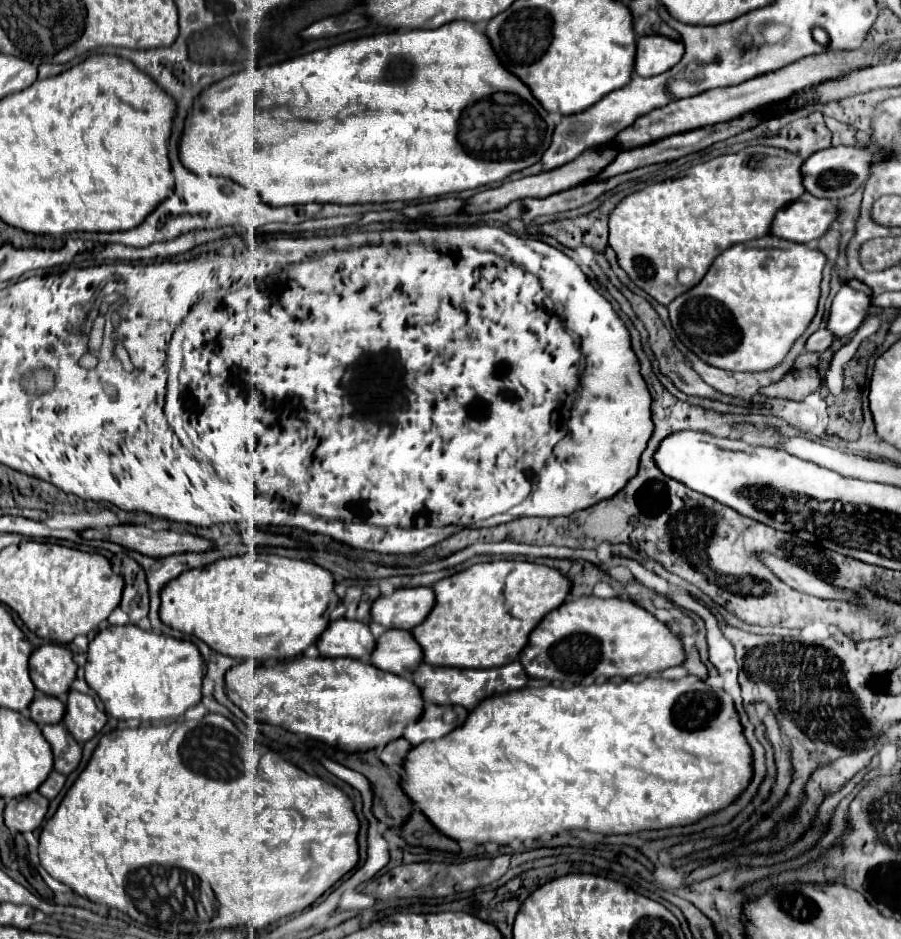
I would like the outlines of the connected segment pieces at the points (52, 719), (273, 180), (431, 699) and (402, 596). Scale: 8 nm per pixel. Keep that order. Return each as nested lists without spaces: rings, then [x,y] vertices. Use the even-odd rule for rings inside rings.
[[[35,695],[29,709],[29,717],[39,725],[47,725],[47,723],[59,723],[65,715],[65,705],[61,699],[51,697],[51,695]]]
[[[451,21],[437,29],[411,29],[405,33],[381,33],[371,37],[361,37],[355,41],[345,41],[327,49],[319,49],[271,67],[247,67],[233,73],[197,95],[193,109],[187,117],[187,125],[179,139],[179,159],[195,175],[219,175],[227,177],[247,189],[261,195],[261,201],[271,207],[283,205],[305,205],[305,203],[387,203],[387,201],[415,201],[431,199],[449,193],[459,193],[465,189],[477,189],[493,181],[505,179],[509,173],[525,169],[537,163],[543,151],[551,143],[555,123],[549,119],[541,103],[531,95],[523,81],[505,71],[497,55],[493,53],[489,39],[483,29],[469,21]]]
[[[513,661],[505,667],[497,669],[457,669],[457,667],[433,667],[427,663],[421,663],[417,671],[411,675],[413,683],[421,689],[425,703],[435,705],[461,705],[467,711],[473,711],[485,697],[493,693],[507,693],[515,689],[523,689],[527,685],[527,673],[523,671],[519,661]]]
[[[431,587],[395,589],[391,595],[381,595],[371,605],[371,619],[385,629],[413,629],[425,621],[435,605]]]

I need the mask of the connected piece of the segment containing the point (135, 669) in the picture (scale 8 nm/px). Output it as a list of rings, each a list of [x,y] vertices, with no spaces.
[[[137,625],[105,627],[87,649],[85,681],[103,701],[105,713],[115,719],[181,717],[201,701],[201,653],[191,641],[155,635]]]

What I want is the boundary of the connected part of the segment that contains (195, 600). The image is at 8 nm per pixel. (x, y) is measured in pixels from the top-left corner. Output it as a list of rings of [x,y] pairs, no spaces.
[[[247,553],[243,557],[227,557],[227,559],[219,559],[213,565],[207,567],[199,567],[199,569],[191,569],[189,573],[181,573],[181,577],[177,577],[177,581],[171,581],[169,585],[165,585],[165,589],[161,589],[161,621],[165,621],[165,625],[187,633],[187,635],[195,635],[197,639],[205,641],[213,651],[221,653],[221,655],[229,655],[233,659],[245,661],[245,659],[253,659],[253,661],[265,661],[265,659],[293,659],[299,657],[309,645],[313,645],[317,641],[317,637],[321,637],[321,633],[327,629],[327,625],[331,623],[331,611],[337,607],[337,595],[333,591],[333,575],[309,561],[303,559],[289,559],[289,557],[279,557],[279,555],[265,555],[265,553]]]

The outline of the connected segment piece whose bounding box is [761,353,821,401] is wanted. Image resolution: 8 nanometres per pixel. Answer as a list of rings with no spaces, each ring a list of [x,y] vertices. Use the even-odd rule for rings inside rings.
[[[805,353],[799,357],[791,369],[779,383],[763,387],[761,393],[767,397],[781,397],[791,401],[803,401],[807,395],[815,393],[821,387],[821,379],[817,373],[817,355]]]

